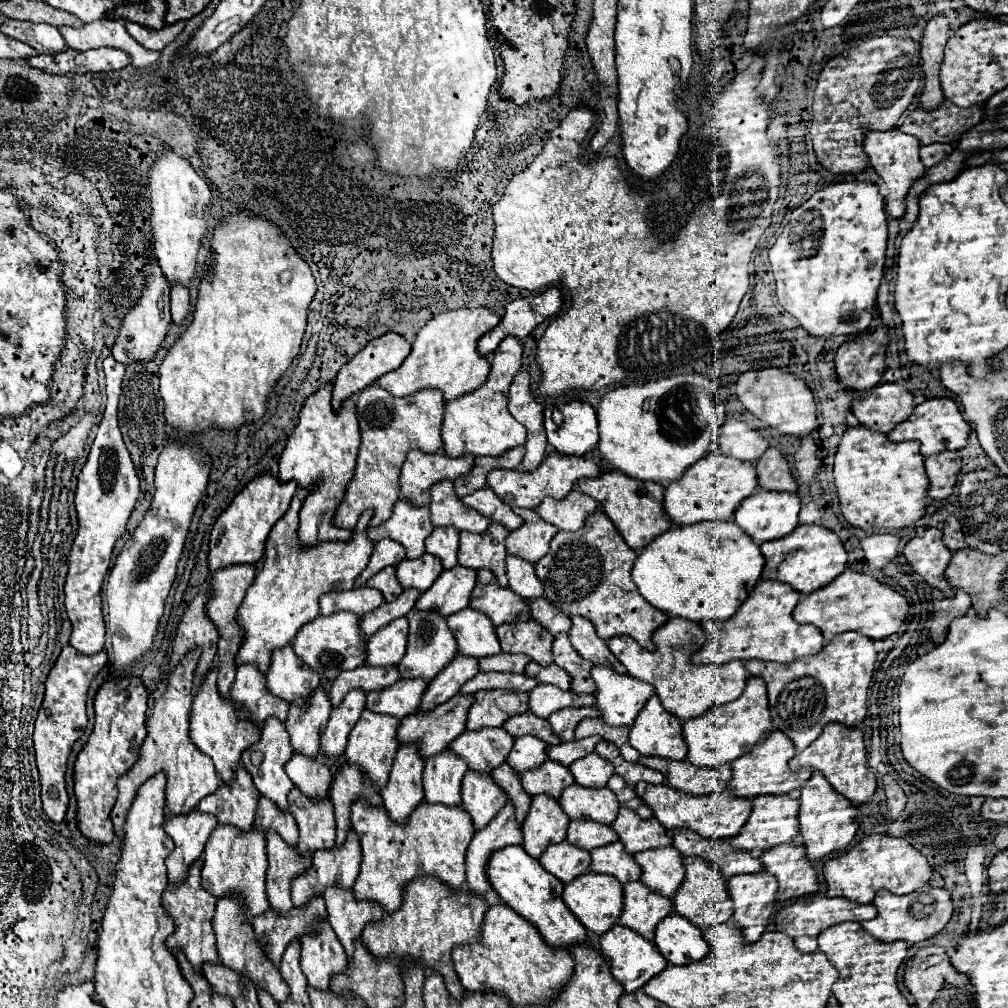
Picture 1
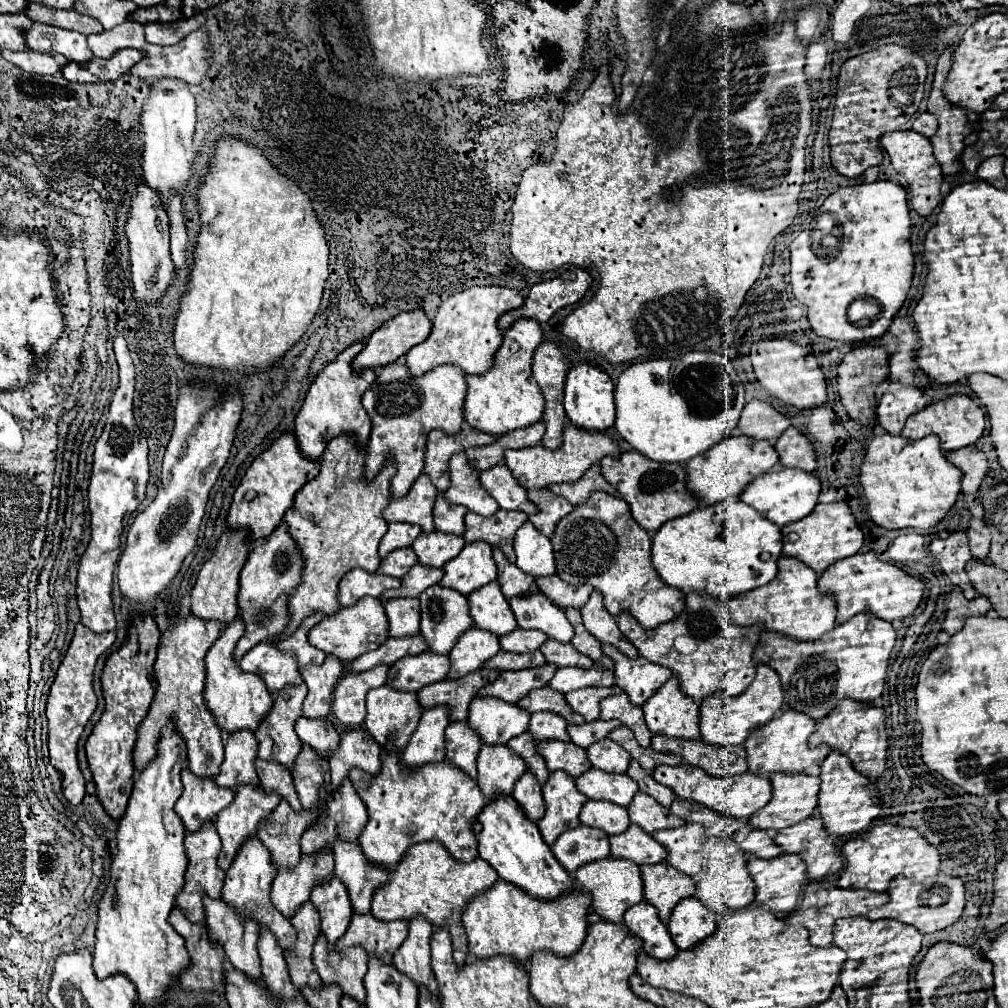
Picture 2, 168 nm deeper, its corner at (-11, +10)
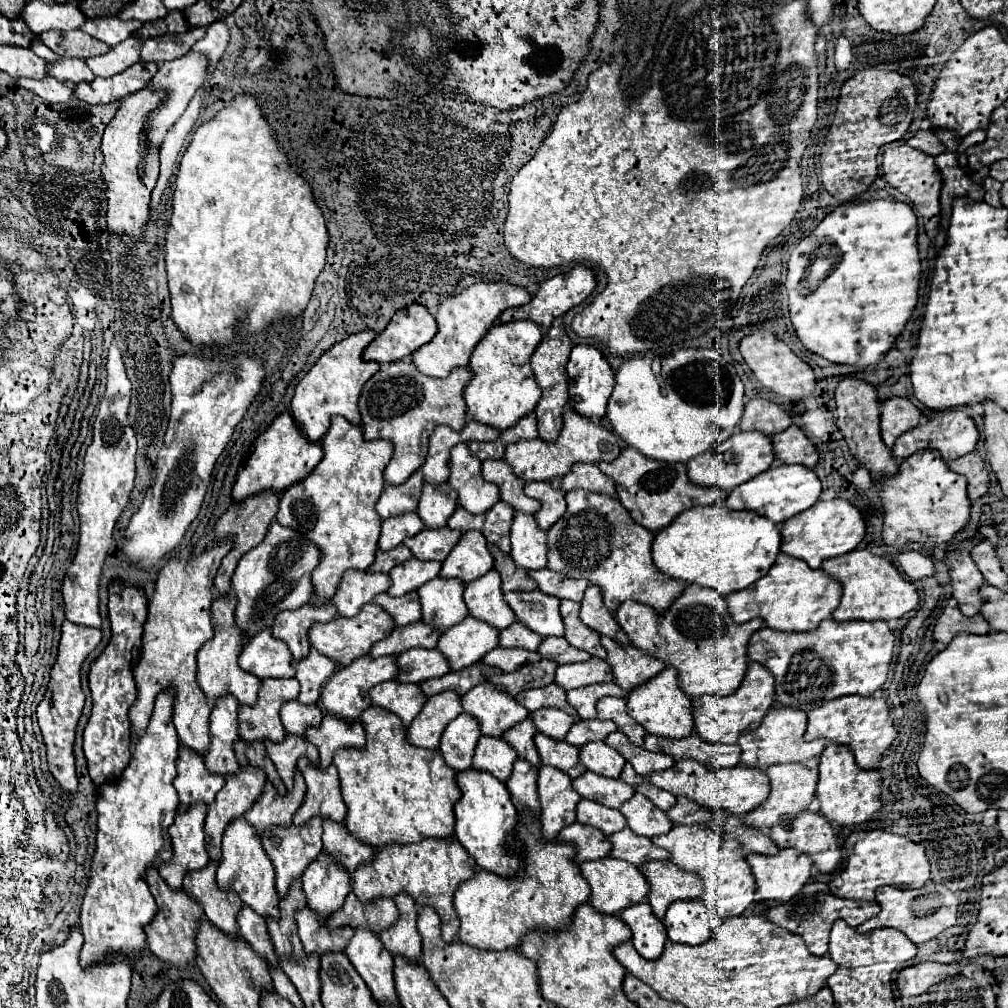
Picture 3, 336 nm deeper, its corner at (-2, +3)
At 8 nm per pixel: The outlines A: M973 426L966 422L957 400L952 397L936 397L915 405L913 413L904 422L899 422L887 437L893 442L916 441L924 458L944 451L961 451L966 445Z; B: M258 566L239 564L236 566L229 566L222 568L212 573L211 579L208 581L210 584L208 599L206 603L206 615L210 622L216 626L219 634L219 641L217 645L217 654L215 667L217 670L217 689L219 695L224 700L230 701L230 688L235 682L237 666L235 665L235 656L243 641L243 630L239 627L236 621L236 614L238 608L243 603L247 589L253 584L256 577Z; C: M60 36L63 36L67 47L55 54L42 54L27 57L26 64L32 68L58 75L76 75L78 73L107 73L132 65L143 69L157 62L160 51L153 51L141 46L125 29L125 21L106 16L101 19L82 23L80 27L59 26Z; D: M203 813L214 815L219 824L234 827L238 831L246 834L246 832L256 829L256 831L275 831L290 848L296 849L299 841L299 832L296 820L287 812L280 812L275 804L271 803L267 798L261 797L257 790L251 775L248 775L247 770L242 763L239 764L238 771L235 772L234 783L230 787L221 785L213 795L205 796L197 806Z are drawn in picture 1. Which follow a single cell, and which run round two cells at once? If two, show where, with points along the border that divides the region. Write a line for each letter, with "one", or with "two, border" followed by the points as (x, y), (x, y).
A: one
B: one
C: two, border (67, 47), (78, 51), (101, 46), (119, 47), (130, 56), (131, 64)
D: two, border (261, 797), (258, 800), (253, 827)

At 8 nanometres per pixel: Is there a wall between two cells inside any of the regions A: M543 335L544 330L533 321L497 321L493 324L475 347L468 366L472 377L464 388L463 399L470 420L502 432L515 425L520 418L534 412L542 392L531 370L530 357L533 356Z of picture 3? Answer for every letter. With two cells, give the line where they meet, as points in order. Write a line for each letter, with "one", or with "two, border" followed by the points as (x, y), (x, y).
A: one

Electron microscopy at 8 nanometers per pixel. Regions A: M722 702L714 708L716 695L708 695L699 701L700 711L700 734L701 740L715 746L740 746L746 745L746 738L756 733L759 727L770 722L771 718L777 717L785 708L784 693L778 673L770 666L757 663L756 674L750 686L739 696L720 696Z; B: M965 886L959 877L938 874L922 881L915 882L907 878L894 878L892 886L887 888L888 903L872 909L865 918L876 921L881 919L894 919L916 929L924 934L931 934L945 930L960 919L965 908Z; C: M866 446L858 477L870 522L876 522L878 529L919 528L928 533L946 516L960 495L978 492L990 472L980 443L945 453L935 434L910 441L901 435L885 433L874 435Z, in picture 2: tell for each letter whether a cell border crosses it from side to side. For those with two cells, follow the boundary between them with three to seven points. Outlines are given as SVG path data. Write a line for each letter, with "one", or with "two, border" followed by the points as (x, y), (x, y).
A: one
B: one
C: two, border (946, 453), (945, 456), (962, 472), (960, 480), (960, 491), (962, 493)

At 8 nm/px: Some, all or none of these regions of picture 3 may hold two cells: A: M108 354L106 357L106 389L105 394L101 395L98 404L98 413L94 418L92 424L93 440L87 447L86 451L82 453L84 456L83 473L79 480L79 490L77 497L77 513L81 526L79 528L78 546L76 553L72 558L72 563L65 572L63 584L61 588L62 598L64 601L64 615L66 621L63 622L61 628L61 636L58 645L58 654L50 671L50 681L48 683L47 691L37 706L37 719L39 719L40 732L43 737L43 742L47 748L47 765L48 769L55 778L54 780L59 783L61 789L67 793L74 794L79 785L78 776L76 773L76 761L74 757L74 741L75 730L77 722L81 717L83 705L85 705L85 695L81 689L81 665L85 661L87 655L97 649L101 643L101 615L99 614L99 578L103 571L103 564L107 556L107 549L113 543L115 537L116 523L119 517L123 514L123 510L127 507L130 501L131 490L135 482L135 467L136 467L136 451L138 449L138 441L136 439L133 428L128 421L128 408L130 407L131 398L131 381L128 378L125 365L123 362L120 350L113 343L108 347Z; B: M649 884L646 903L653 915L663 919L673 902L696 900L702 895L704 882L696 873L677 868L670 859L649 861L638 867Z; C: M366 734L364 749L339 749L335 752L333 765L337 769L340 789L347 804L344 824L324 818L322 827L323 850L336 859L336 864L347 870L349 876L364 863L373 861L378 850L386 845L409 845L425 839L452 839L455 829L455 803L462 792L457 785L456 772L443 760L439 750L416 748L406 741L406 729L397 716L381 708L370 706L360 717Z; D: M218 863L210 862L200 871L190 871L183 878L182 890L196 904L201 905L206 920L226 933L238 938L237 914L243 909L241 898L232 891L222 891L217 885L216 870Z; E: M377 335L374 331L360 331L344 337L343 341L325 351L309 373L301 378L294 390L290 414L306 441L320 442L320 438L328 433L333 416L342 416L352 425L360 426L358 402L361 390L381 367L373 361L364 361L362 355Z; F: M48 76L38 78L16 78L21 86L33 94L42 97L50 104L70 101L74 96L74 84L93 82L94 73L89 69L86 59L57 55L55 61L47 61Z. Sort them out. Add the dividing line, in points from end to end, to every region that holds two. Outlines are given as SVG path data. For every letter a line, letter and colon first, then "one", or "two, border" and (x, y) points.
A: two, border (66, 620), (83, 624), (99, 629)
B: one
C: two, border (344, 823), (346, 829), (353, 836), (361, 842), (367, 843), (376, 851)
D: one
E: one
F: two, border (48, 74), (50, 73), (59, 80), (65, 80), (73, 84)

